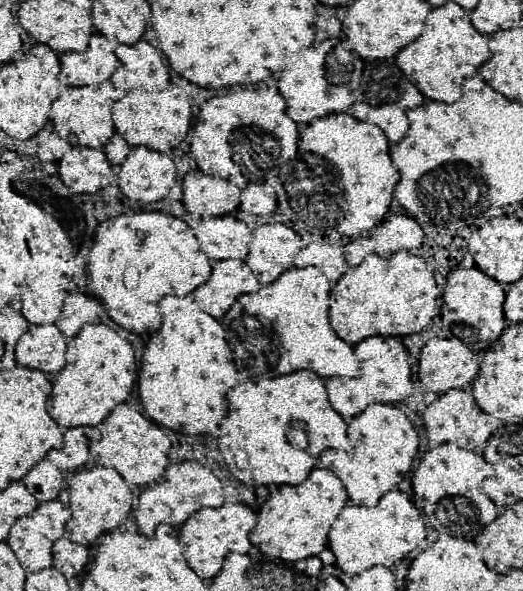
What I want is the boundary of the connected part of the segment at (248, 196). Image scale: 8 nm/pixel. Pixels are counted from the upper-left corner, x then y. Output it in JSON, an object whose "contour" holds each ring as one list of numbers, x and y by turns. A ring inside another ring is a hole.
{"contour":[[250,183,242,189,242,209,246,209,252,215,266,215,276,207,276,199,268,185,264,183]]}

